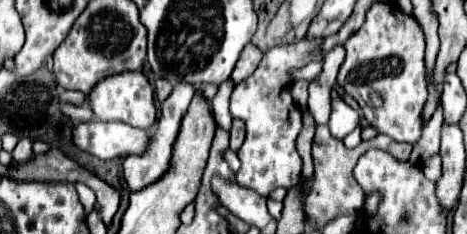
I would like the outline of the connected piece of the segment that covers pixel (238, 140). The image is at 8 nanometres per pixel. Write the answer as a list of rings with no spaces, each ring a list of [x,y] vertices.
[[[233,120],[229,134],[231,134],[231,144],[229,144],[229,148],[231,148],[233,152],[237,152],[239,146],[243,144],[243,134],[245,134],[245,130],[243,130],[243,122]]]

